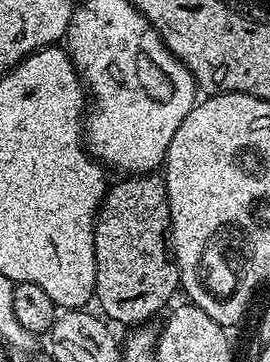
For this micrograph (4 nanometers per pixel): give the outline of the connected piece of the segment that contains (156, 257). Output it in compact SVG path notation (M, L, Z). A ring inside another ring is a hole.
M133 174L121 178L118 184L110 183L97 209L93 233L97 267L95 304L114 325L144 325L179 292L181 283L171 251L169 199L164 175Z

